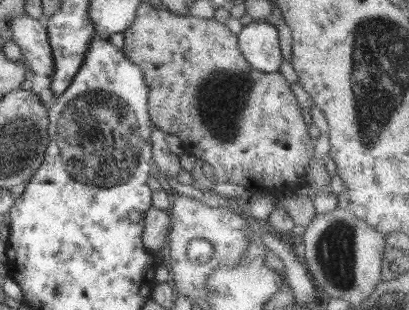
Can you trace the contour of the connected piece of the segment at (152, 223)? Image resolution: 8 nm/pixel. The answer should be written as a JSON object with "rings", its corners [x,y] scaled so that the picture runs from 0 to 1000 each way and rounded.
{"rings":[[[372,668],[357,677],[350,700],[347,784],[367,813],[379,816],[401,806],[401,777],[406,777],[413,748],[416,706],[411,684],[384,677]]]}

